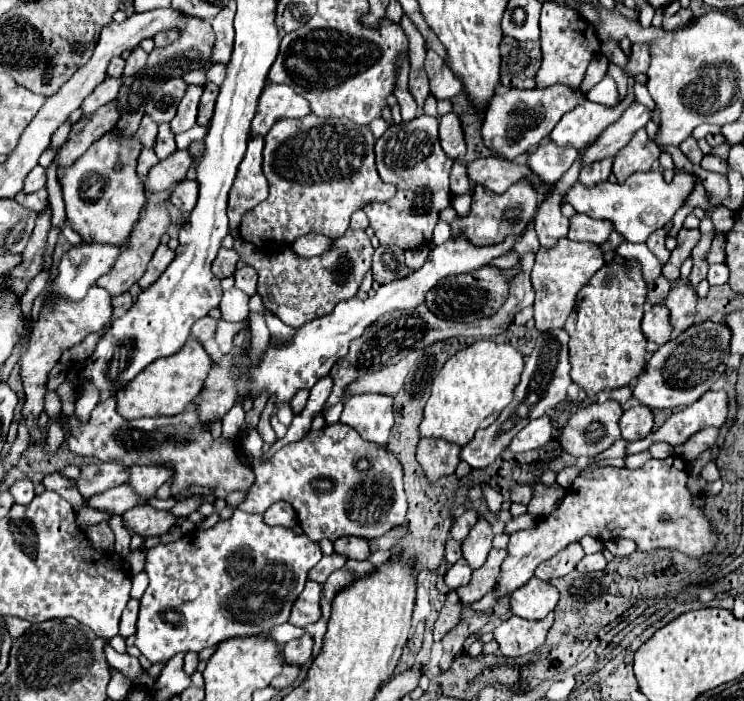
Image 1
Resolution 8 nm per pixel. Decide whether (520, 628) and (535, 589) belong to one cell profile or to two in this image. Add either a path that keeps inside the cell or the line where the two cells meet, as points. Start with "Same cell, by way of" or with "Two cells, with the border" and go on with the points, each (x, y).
Two cells, with the border (509, 615), (517, 615), (517, 617), (522, 617), (523, 619), (539, 620), (544, 619), (550, 612), (554, 612)

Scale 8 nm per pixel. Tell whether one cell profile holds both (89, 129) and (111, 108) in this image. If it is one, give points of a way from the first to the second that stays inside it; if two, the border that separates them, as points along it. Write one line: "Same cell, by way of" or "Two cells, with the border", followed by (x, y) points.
Same cell, by way of (102, 118)

